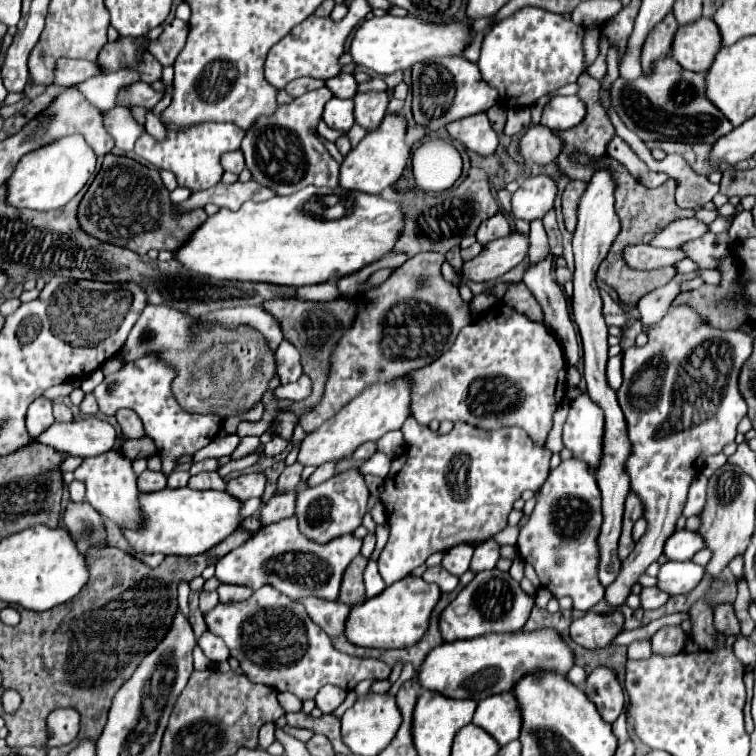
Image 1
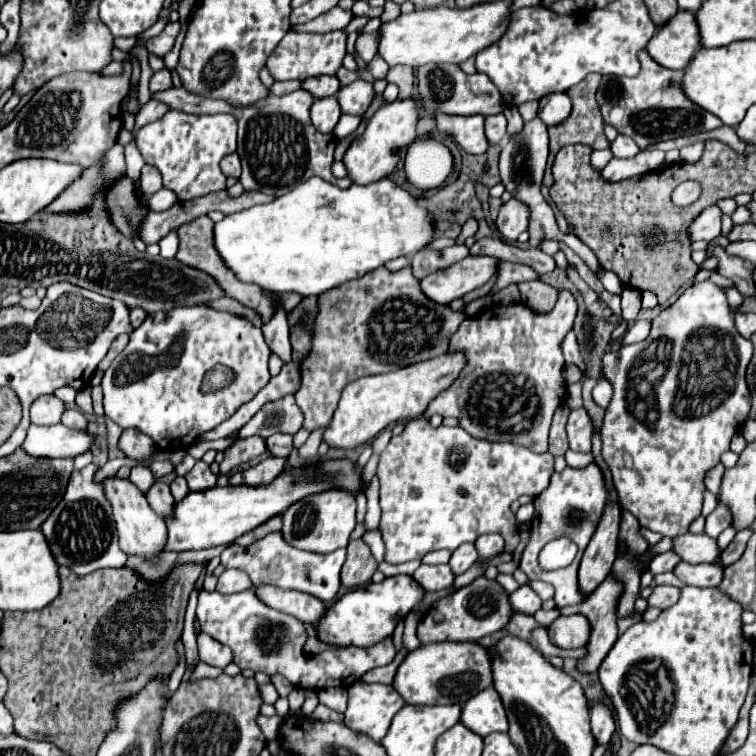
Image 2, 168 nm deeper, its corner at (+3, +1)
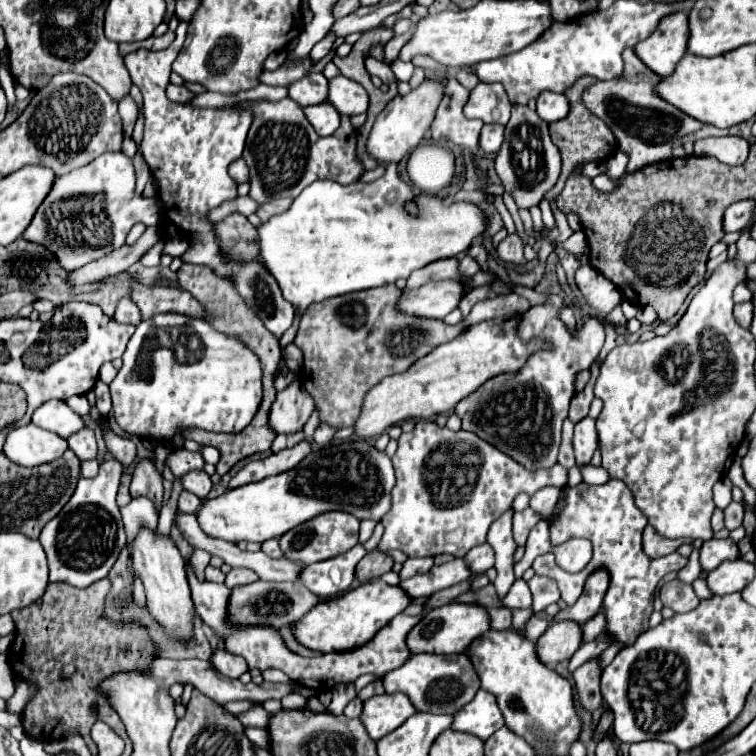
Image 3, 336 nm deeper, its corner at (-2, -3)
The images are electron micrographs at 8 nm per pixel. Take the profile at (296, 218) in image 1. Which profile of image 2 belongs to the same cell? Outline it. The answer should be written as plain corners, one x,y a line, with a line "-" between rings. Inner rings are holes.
310,177
290,193
276,197
270,203
226,215
214,225
214,247
224,265
240,281
254,283
272,293
296,291
304,297
320,295
350,279
358,279
400,255
418,253
430,241
432,229
426,209
418,205
418,201
406,189
398,187
390,179
370,185
352,183
348,189
340,189
332,183
326,183
324,179

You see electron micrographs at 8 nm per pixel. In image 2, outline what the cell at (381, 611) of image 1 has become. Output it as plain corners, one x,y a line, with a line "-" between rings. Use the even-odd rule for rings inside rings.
410,575
386,577
382,583
370,583
362,589
352,589
326,611
326,617
322,617
318,623
318,637
330,645
372,647
386,637
392,637
396,625
422,603
424,593
426,591

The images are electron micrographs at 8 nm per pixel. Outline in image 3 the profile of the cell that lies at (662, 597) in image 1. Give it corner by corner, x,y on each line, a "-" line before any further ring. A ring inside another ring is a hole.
671,579
667,583
663,583
663,587
659,589
659,597
663,601
665,607
671,607
675,613
687,613
693,611
701,599
695,595
691,585
685,585
677,579

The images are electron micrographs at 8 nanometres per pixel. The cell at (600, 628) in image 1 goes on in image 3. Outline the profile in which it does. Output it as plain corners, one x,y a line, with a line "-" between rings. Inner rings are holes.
573,621
551,623
535,643
537,657
547,667
571,659
579,647
581,647
581,627
575,625

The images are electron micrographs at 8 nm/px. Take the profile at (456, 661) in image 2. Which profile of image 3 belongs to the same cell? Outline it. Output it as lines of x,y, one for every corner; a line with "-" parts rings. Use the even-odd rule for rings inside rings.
423,653
411,655
399,669
393,669
383,677
385,693
405,693
417,711
425,713
447,713
455,715
479,689
479,677
473,671
473,665
465,653
459,655
437,655

